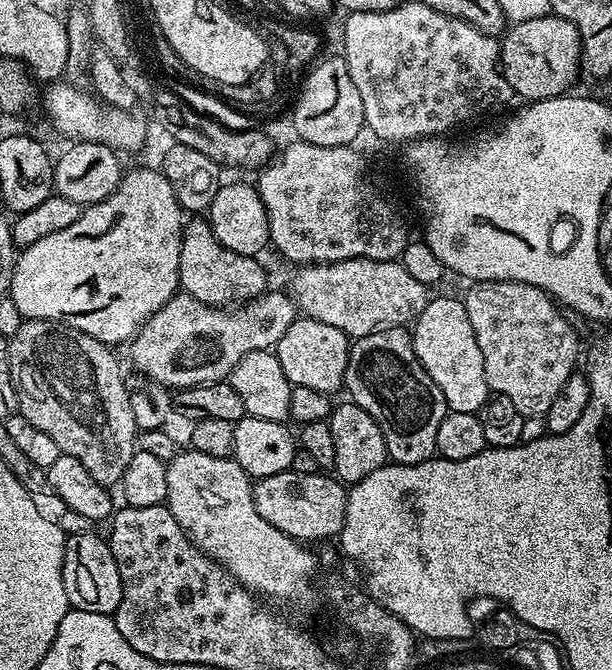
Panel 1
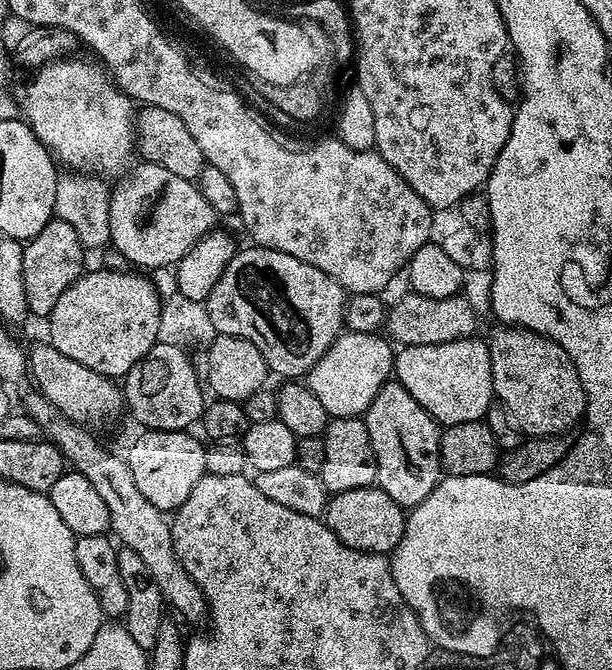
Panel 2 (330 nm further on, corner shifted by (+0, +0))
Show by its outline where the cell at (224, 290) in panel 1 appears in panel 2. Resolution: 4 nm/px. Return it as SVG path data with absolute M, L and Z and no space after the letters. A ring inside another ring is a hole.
M259 246L241 247L235 258L222 270L222 278L218 278L218 286L210 290L206 305L214 330L221 336L237 336L246 338L246 342L254 342L268 364L269 373L276 372L280 378L304 378L309 370L330 350L330 346L340 336L345 327L346 293L344 287L330 274L322 274L318 266L310 266L310 262L302 262L302 258L294 258L294 254L282 254L282 250L261 248Z

